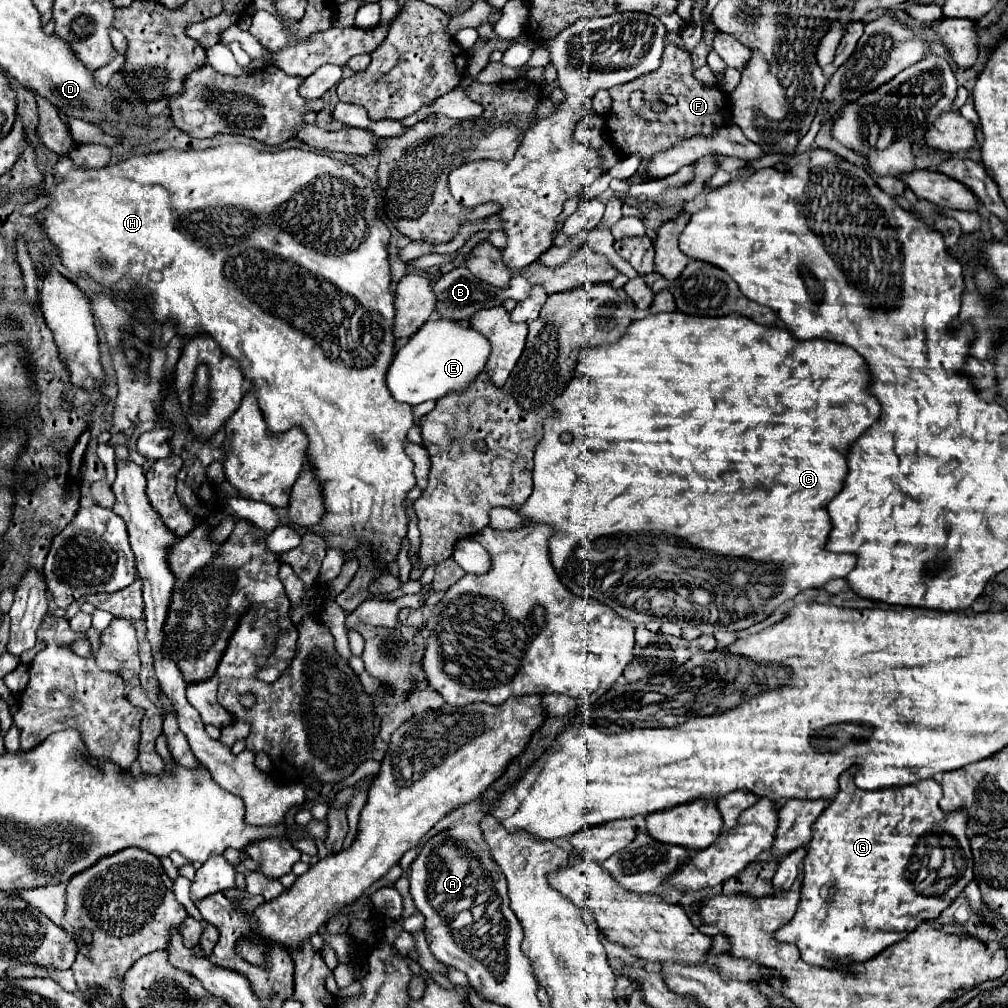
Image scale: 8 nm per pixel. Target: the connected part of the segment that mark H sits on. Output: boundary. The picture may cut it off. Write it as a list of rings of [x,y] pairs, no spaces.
[[[231,143],[231,145],[221,145],[221,147],[213,147],[213,149],[205,149],[205,151],[177,151],[177,149],[167,149],[161,153],[151,153],[151,155],[139,155],[139,157],[131,157],[129,161],[121,161],[117,165],[111,167],[103,167],[103,169],[79,169],[75,167],[69,159],[61,159],[57,161],[57,165],[53,167],[53,179],[55,185],[47,189],[49,195],[49,205],[47,205],[47,217],[43,219],[43,229],[49,235],[49,239],[53,241],[53,245],[59,249],[59,255],[63,259],[63,265],[73,273],[73,275],[89,275],[93,281],[97,281],[99,285],[103,285],[105,289],[111,291],[119,291],[119,293],[129,293],[129,291],[143,291],[147,293],[153,301],[147,301],[153,309],[153,317],[163,323],[167,317],[171,317],[175,321],[175,333],[179,333],[183,339],[197,335],[197,333],[207,333],[211,335],[223,353],[231,355],[233,359],[237,359],[241,363],[241,369],[245,373],[247,379],[251,379],[251,383],[257,387],[257,399],[259,399],[259,407],[263,411],[263,417],[267,421],[267,427],[271,433],[279,433],[279,431],[287,431],[295,425],[299,425],[301,429],[305,429],[307,437],[309,437],[309,451],[307,457],[311,461],[311,465],[315,467],[315,473],[319,477],[319,481],[323,483],[323,495],[325,495],[325,509],[327,513],[333,515],[325,515],[323,517],[323,527],[325,527],[325,539],[329,547],[341,547],[345,555],[349,555],[357,545],[369,543],[375,557],[381,559],[381,565],[387,567],[387,561],[393,561],[397,557],[401,539],[407,535],[407,515],[405,515],[405,495],[415,487],[415,475],[413,475],[413,461],[411,457],[405,453],[405,445],[407,445],[407,431],[415,425],[415,417],[413,417],[413,409],[407,403],[397,403],[385,383],[385,375],[387,369],[395,357],[395,335],[393,335],[393,327],[395,327],[395,295],[391,293],[391,269],[389,269],[389,239],[391,239],[391,231],[387,229],[387,225],[379,219],[377,215],[377,197],[373,191],[373,183],[361,175],[359,171],[355,171],[353,165],[345,163],[345,161],[337,161],[325,153],[319,153],[315,149],[301,149],[301,147],[291,147],[291,149],[283,149],[283,151],[261,151],[255,149],[251,145],[239,145],[239,143]]]

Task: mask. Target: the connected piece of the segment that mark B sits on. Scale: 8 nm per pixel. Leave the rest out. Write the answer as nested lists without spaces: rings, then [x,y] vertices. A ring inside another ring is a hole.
[[[457,267],[449,273],[445,273],[439,281],[435,281],[433,289],[435,289],[435,295],[437,295],[437,313],[439,317],[451,317],[451,319],[469,319],[473,313],[481,311],[481,309],[487,309],[487,307],[495,307],[495,305],[501,305],[505,299],[517,299],[517,301],[523,301],[529,291],[531,291],[531,283],[527,279],[527,275],[523,275],[521,271],[515,271],[513,273],[513,279],[511,279],[511,285],[507,289],[499,289],[499,287],[493,287],[493,285],[487,285],[487,283],[481,283],[467,267]]]

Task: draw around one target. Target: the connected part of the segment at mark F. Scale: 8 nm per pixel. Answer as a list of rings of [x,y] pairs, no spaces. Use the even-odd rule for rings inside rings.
[[[667,43],[665,45],[665,53],[663,53],[663,65],[653,71],[647,73],[643,77],[637,77],[635,81],[629,81],[625,85],[617,85],[611,87],[611,111],[607,115],[607,139],[609,143],[619,151],[619,155],[637,155],[641,153],[641,165],[637,169],[635,175],[631,175],[629,179],[625,179],[627,185],[637,185],[637,183],[649,183],[655,181],[655,177],[647,175],[647,167],[651,163],[651,157],[659,151],[671,149],[671,145],[677,145],[681,141],[691,139],[693,135],[713,135],[717,133],[731,117],[731,103],[725,91],[721,91],[717,85],[703,85],[701,81],[695,79],[695,67],[691,61],[691,53],[675,43]],[[639,89],[645,93],[645,101],[647,101],[647,109],[637,117],[631,113],[627,101],[629,95]],[[663,95],[673,95],[677,101],[675,105],[665,103],[661,97]],[[653,105],[661,105],[663,111],[653,111]]]

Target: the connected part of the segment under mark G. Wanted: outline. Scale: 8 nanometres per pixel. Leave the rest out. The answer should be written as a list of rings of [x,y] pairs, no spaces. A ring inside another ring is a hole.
[[[851,767],[847,769],[841,779],[839,779],[839,791],[835,795],[835,799],[831,801],[831,805],[827,805],[827,809],[819,815],[819,819],[813,823],[813,837],[811,837],[811,843],[809,843],[809,851],[805,855],[805,861],[803,861],[803,889],[801,889],[801,901],[799,901],[799,909],[795,913],[795,917],[783,925],[783,929],[777,929],[775,931],[775,939],[777,941],[787,941],[787,943],[795,943],[801,951],[801,957],[803,961],[807,961],[809,965],[821,965],[821,967],[829,967],[831,963],[851,963],[851,961],[865,961],[865,959],[871,959],[875,957],[877,953],[883,951],[883,947],[887,945],[893,945],[897,941],[901,941],[903,937],[871,937],[873,931],[885,931],[885,933],[909,933],[911,929],[915,929],[917,925],[921,925],[923,921],[927,919],[935,919],[939,917],[939,913],[943,909],[947,909],[957,897],[959,893],[963,893],[963,889],[967,887],[969,881],[973,881],[973,873],[969,871],[973,867],[973,859],[971,859],[971,853],[969,853],[969,843],[967,843],[967,837],[965,837],[965,829],[967,829],[967,813],[963,809],[955,809],[955,811],[949,811],[949,813],[943,813],[943,809],[939,809],[939,797],[941,797],[941,785],[935,781],[935,779],[925,779],[925,781],[919,781],[915,785],[901,785],[901,787],[885,787],[885,789],[877,789],[877,791],[863,791],[859,789],[855,783],[853,783],[853,777],[855,777],[855,771],[857,767]],[[929,833],[949,833],[953,835],[957,841],[959,841],[959,847],[965,851],[965,857],[969,861],[969,865],[965,865],[965,877],[955,877],[955,881],[945,881],[945,883],[937,883],[939,879],[939,871],[935,871],[935,879],[931,879],[931,869],[927,867],[929,863],[929,857],[925,855],[923,851],[923,837],[929,835]]]

